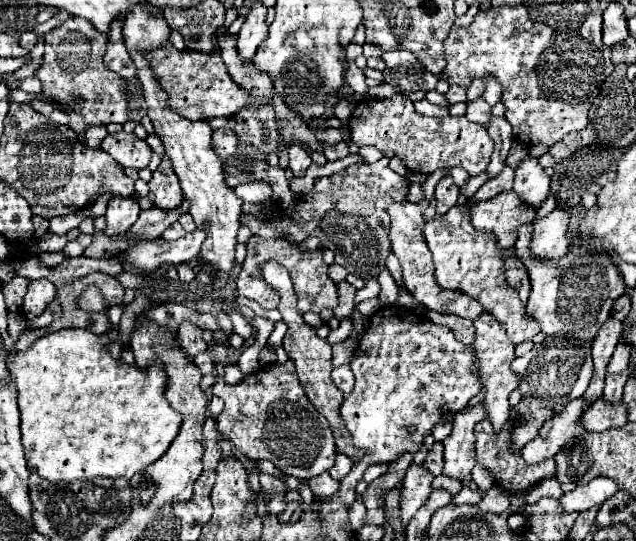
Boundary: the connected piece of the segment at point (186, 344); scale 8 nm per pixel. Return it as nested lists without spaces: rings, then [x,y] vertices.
[[[183,323],[179,327],[179,343],[181,343],[181,349],[183,349],[185,357],[195,359],[195,355],[209,349],[209,345],[201,339],[201,333],[203,331],[199,327],[195,327],[193,323]]]

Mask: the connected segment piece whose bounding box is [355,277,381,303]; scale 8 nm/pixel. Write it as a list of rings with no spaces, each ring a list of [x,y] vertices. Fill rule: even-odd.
[[[367,277],[367,279],[365,279],[365,287],[357,291],[357,295],[355,295],[355,301],[359,303],[359,301],[363,301],[363,299],[377,297],[377,295],[379,295],[379,291],[381,291],[381,285],[379,285],[377,277]]]

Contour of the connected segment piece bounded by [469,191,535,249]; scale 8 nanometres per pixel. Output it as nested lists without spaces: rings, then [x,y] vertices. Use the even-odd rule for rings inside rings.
[[[505,191],[487,201],[479,201],[469,211],[471,225],[485,233],[493,233],[497,247],[501,249],[511,247],[517,239],[517,225],[521,225],[521,221],[533,221],[533,217],[535,211],[525,209],[513,191]]]

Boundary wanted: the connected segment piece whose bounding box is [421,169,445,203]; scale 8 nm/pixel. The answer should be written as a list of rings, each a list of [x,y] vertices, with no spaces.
[[[439,169],[439,171],[431,173],[431,175],[429,175],[429,179],[427,179],[427,181],[421,185],[421,189],[423,189],[423,193],[425,193],[425,201],[427,201],[427,203],[433,199],[435,185],[437,185],[437,181],[439,181],[443,175],[445,175],[445,171],[443,171],[443,169]]]

